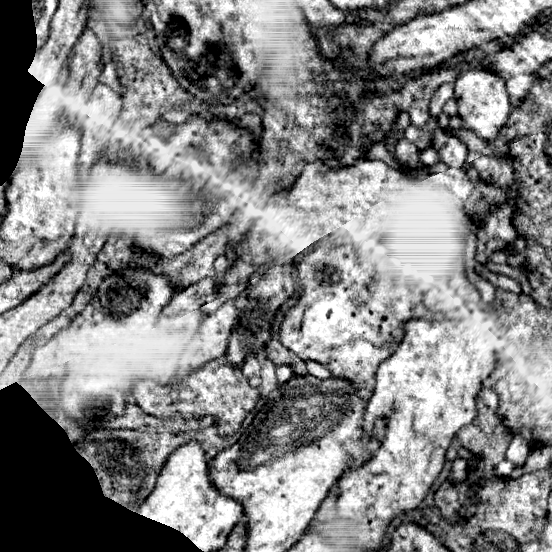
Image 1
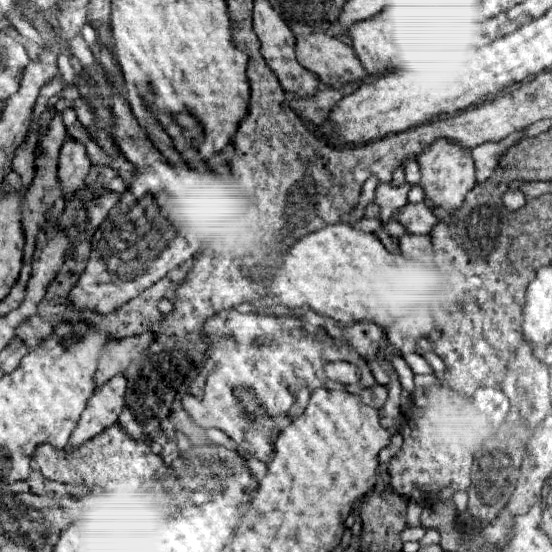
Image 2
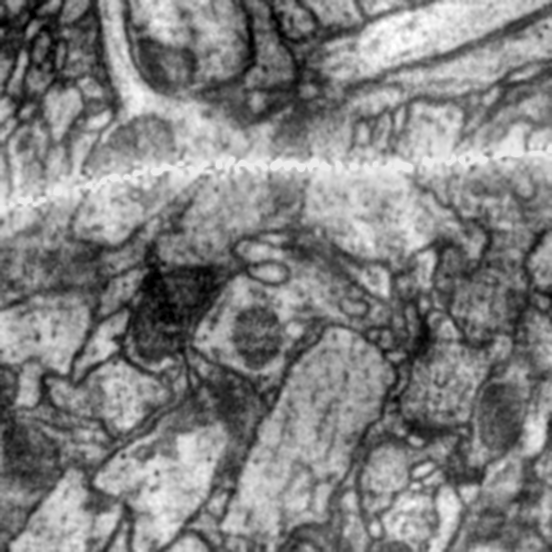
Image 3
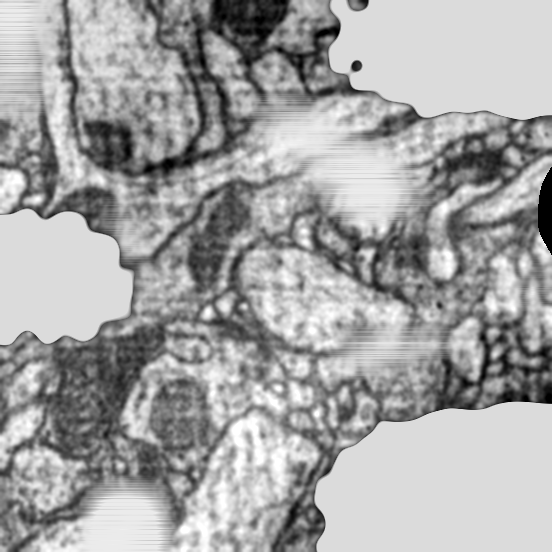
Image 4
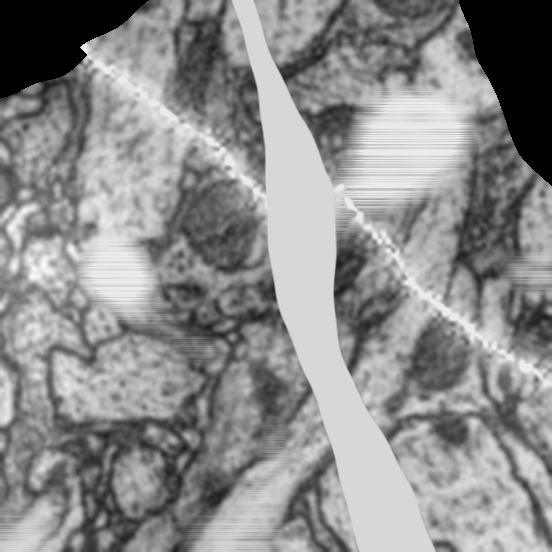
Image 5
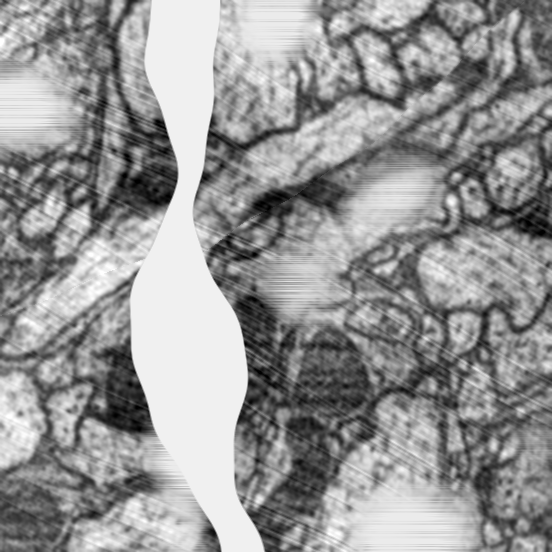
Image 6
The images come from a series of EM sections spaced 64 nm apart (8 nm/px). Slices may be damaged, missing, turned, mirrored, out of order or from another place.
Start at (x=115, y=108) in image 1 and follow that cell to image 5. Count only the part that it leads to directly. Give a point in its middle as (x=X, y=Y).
(x=494, y=301)

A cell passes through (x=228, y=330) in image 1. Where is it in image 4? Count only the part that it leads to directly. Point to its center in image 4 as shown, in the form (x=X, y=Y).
(x=17, y=429)

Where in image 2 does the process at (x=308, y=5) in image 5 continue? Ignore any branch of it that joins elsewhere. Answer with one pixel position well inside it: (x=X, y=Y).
(x=171, y=541)

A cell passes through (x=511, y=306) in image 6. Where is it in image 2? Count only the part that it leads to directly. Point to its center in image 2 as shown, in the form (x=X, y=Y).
(x=340, y=272)

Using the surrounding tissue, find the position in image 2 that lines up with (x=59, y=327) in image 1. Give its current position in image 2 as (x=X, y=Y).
(x=4, y=364)

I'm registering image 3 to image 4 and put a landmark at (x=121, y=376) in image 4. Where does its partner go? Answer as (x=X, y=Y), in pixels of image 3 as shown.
(x=199, y=301)

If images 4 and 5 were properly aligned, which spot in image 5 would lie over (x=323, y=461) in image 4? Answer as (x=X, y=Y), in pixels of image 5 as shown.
(x=69, y=246)

